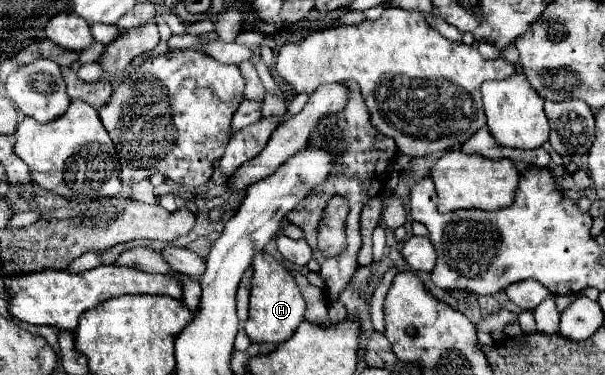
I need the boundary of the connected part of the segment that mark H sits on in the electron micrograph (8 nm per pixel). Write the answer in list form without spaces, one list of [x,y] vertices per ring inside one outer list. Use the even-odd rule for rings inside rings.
[[[256,253],[252,259],[252,281],[250,281],[250,317],[246,321],[246,335],[250,341],[254,343],[282,343],[286,339],[292,337],[292,333],[296,331],[296,327],[304,321],[304,299],[300,295],[300,289],[290,273],[290,269],[286,265],[282,265],[280,261],[276,261],[270,253]]]

